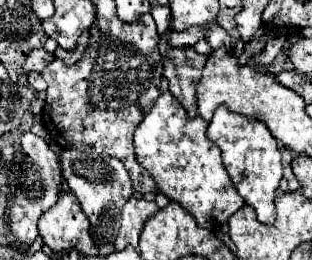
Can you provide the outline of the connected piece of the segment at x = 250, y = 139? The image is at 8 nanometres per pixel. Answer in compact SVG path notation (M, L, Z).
M219 107L209 123L207 137L221 149L221 159L223 165L237 189L237 193L245 199L247 205L251 205L257 213L259 223L263 225L273 225L275 221L275 207L273 199L277 197L279 181L283 177L283 167L281 167L281 151L275 141L275 137L269 133L269 129L257 121L257 119L247 119L237 113L229 113L229 109Z

